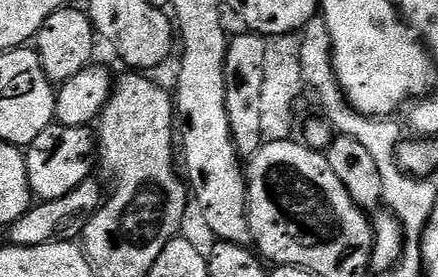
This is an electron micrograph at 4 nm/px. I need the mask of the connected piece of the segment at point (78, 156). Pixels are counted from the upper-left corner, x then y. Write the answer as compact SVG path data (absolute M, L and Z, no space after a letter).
M52 122L33 143L26 145L27 169L32 197L40 201L65 198L69 190L81 186L81 182L92 179L91 167L97 164L97 136L90 127L70 128Z

